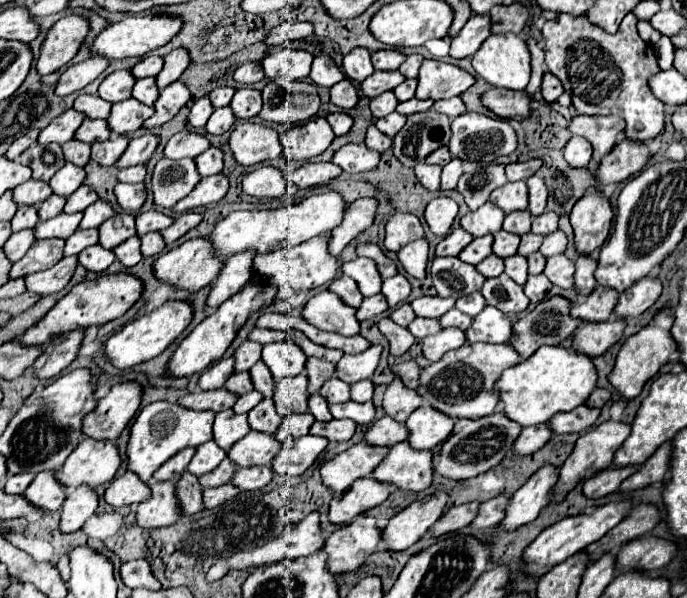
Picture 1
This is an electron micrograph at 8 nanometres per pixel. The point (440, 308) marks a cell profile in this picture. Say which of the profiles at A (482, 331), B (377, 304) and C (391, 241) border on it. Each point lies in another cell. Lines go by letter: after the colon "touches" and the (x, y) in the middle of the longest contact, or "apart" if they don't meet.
A: apart
B: apart
C: apart

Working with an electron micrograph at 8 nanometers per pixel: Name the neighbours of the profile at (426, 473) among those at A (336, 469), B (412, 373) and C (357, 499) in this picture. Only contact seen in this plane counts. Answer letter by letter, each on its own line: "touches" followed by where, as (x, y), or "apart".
A: touches (380, 462)
B: apart
C: touches (381, 481)

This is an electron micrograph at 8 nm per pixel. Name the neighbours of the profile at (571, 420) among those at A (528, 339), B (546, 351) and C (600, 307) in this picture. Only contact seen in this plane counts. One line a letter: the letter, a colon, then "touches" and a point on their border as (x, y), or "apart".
A: apart
B: touches (566, 411)
C: apart

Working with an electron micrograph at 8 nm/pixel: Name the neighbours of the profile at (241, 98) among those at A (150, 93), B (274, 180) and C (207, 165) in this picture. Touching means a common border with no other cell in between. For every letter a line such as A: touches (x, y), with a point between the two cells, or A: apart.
A: apart
B: apart
C: apart

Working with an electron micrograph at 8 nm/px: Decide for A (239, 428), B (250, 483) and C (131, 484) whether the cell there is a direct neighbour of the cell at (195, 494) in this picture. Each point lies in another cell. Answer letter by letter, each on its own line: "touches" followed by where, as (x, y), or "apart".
A: apart
B: apart
C: apart

